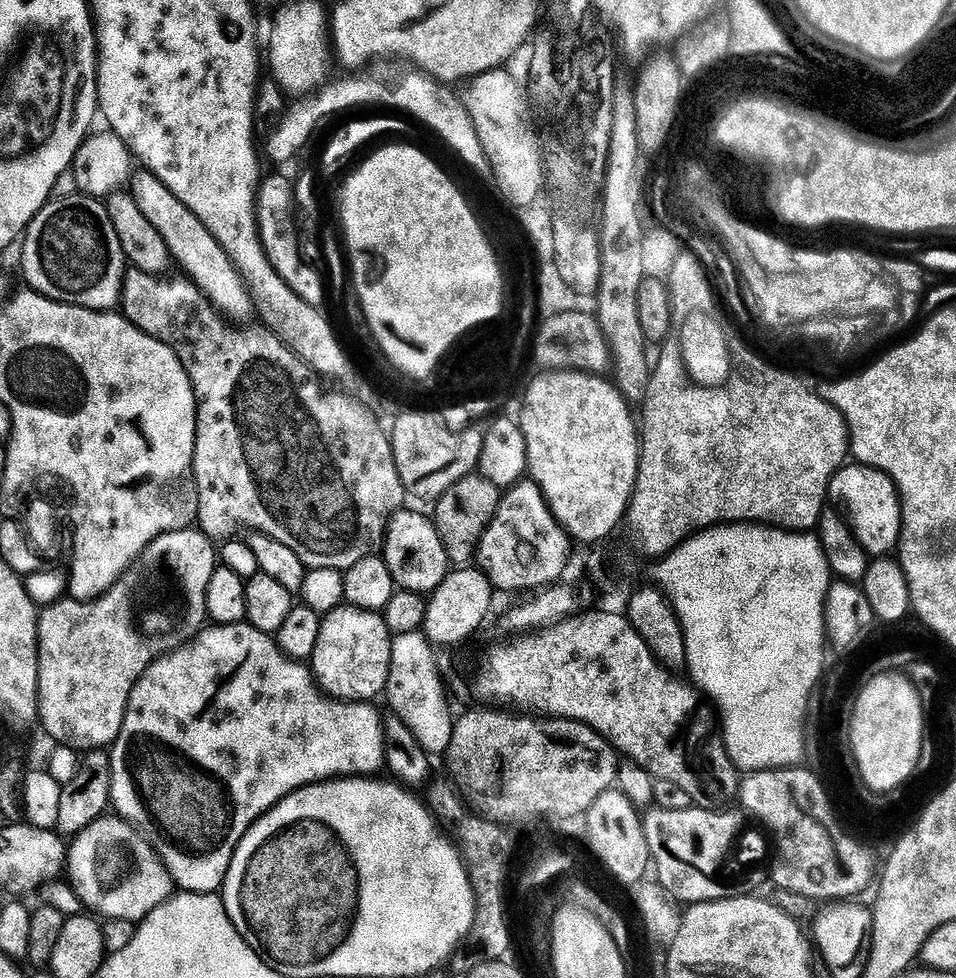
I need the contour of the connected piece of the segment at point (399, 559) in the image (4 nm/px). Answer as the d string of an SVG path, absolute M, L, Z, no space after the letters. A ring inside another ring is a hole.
M401 510L396 513L384 539L382 555L397 589L431 594L450 571L448 555L442 546L436 525L420 512Z

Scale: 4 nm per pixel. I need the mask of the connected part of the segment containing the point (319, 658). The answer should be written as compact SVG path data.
M341 606L321 619L318 646L310 661L310 671L320 689L331 699L343 702L372 702L385 691L390 674L391 644L393 637L388 631L383 615L379 612L363 612L360 608Z

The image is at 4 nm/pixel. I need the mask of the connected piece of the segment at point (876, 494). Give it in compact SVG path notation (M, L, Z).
M859 462L841 466L828 483L828 498L847 520L856 535L856 541L864 547L869 557L884 558L897 551L902 527L900 494L885 472Z

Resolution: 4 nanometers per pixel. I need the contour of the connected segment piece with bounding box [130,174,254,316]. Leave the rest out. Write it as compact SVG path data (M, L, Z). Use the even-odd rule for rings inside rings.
M151 174L143 175L132 176L130 181L132 197L134 202L138 202L138 210L142 210L142 214L146 214L147 220L154 225L154 230L162 234L173 261L184 267L183 275L197 284L201 292L221 313L229 312L232 316L244 316L248 311L251 313L254 304L248 285L244 283L239 270L233 266L231 258L226 254L226 250L222 250L214 234L210 234L210 230L206 230L206 226L198 222L198 218L187 206L178 202L178 198L174 198L172 191L158 177Z

